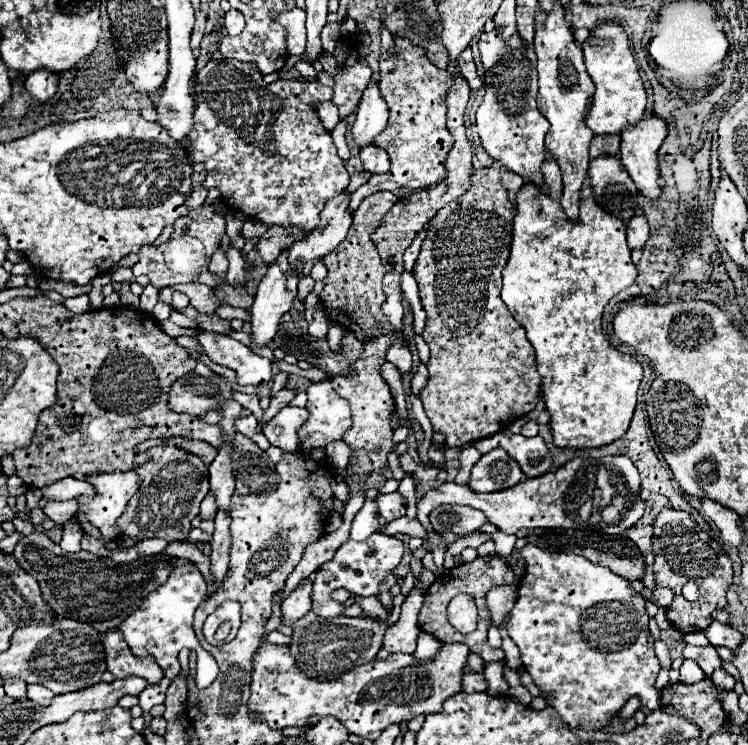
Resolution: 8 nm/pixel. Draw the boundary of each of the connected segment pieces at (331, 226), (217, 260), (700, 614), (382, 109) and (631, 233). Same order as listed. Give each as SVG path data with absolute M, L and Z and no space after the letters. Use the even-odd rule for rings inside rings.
M340 194L332 200L328 200L324 210L320 212L320 224L306 238L284 248L284 252L288 254L290 270L294 274L298 272L300 264L328 256L346 238L348 228L352 226L348 198L350 198L350 194Z
M218 250L212 258L210 258L210 264L208 264L208 272L220 276L224 282L226 282L226 272L228 272L228 260L226 260L226 254L222 250Z
M664 508L654 522L654 580L658 586L668 586L674 590L674 600L666 608L668 622L680 632L698 632L706 630L712 622L710 612L726 606L726 590L732 584L732 564L722 548L716 548L718 542L710 542L710 536L700 530L692 514L682 510ZM686 582L696 582L700 598L688 602L682 596L682 586Z
M370 82L362 94L362 100L356 110L356 120L350 128L356 148L362 150L364 146L370 146L376 140L376 136L386 128L386 122L388 122L388 106L384 106L378 84Z
M636 214L628 224L628 246L630 250L642 250L646 246L648 240L648 222L644 218L644 214Z

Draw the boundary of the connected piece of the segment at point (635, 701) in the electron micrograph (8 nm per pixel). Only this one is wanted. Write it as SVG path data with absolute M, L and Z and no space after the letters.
M631 697L627 703L622 707L619 712L618 717L620 720L625 720L626 718L631 718L634 713L640 709L641 703L638 697Z

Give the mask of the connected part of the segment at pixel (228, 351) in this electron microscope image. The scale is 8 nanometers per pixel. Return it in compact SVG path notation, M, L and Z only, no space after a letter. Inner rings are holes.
M200 330L198 342L216 364L236 370L240 386L266 386L272 380L272 362L258 356L248 346L232 340L230 336L218 336L214 332Z

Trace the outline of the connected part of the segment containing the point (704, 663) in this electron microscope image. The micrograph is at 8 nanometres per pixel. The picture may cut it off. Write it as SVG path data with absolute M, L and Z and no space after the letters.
M686 644L682 656L684 658L692 658L708 676L710 676L712 670L720 668L720 664L722 664L722 660L720 660L720 656L718 656L714 646L704 646L702 648L702 646L690 646L690 644Z

